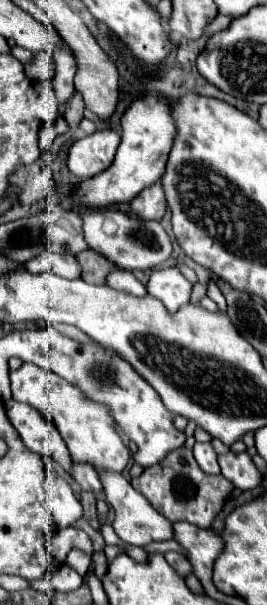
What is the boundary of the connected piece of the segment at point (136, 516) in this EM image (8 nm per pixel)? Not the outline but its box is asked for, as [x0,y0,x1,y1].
[99,469,171,545]

